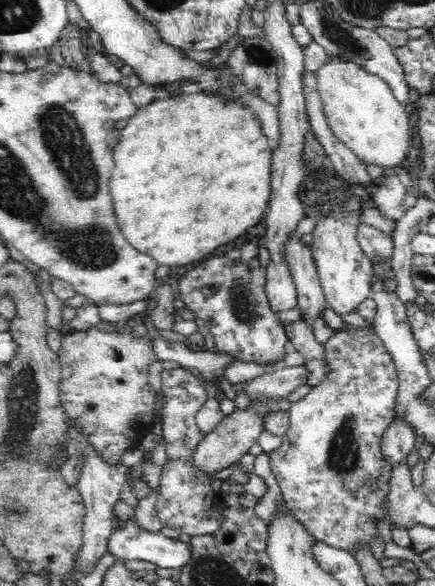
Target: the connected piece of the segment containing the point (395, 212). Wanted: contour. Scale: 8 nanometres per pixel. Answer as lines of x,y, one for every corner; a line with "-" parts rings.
401,174
383,175
376,181
377,190
374,192
373,202
375,207
386,218
399,220
406,211
404,211
404,200
406,195
406,186
401,182

